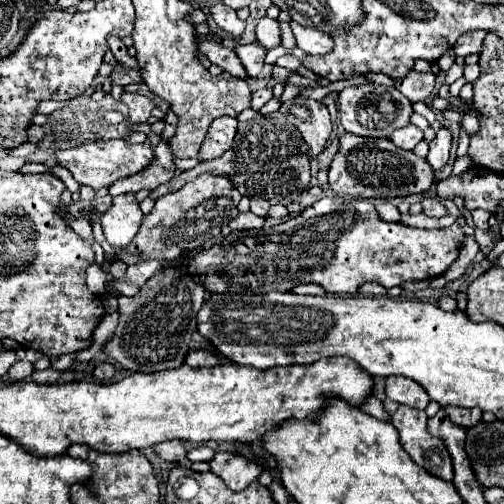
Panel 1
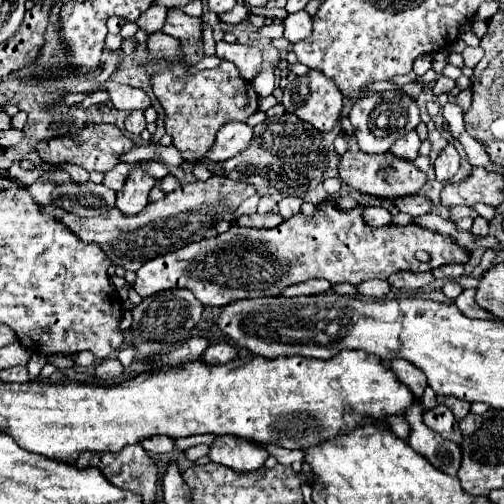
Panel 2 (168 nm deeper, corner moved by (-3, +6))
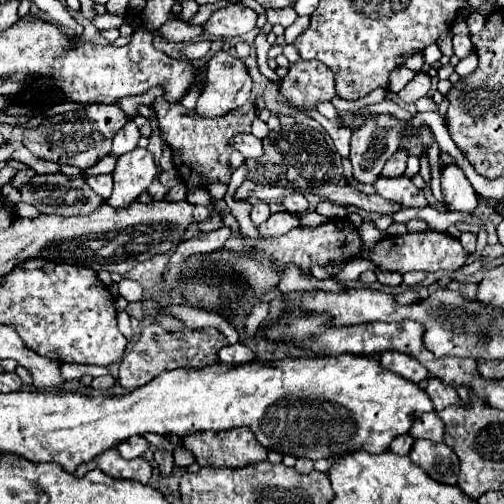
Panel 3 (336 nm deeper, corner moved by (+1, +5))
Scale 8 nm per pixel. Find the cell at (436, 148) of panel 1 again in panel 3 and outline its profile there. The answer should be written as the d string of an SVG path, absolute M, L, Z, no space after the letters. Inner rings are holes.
M453 164L441 170L441 192L449 212L473 212L477 208L477 192L465 174Z

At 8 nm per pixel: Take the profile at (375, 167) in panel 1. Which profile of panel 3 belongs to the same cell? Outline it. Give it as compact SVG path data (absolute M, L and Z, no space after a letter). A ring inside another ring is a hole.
M379 176L373 186L375 186L379 196L397 202L403 208L427 206L427 200L425 200L423 192L419 188L415 188L415 184L405 176L401 176L401 178L383 178L383 176Z

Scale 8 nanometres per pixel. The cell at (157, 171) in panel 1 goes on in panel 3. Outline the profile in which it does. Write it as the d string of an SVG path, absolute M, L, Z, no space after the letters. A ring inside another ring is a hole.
M99 174L99 176L89 176L87 184L103 198L107 200L111 190L113 190L113 176L111 174Z

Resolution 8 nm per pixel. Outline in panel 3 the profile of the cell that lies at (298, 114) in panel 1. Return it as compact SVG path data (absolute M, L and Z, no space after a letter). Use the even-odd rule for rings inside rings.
M299 60L291 64L279 92L299 110L313 110L319 102L335 96L333 72L317 60Z

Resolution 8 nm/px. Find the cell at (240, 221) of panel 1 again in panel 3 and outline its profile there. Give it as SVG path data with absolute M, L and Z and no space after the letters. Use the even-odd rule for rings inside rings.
M277 212L277 214L271 214L271 218L259 226L259 232L265 238L269 238L269 236L283 236L291 228L297 228L297 226L299 226L299 216L289 214L289 212Z

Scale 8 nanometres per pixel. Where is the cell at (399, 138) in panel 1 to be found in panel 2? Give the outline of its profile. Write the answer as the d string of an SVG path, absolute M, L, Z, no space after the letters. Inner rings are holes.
M409 131L405 133L405 137L399 137L395 143L393 143L393 155L401 157L401 159L409 159L413 161L417 155L419 155L419 145L421 145L421 139L417 135L417 131Z

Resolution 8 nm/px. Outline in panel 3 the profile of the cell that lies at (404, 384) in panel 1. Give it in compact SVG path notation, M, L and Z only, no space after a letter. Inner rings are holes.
M387 350L385 354L381 354L379 358L381 366L411 380L411 382L421 382L423 378L429 376L429 372L425 370L425 366L421 366L421 362L417 362L415 358L409 358L407 354L401 354L397 350Z

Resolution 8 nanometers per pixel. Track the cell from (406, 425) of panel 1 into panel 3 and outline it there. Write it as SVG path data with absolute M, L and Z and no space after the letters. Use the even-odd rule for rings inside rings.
M415 440L409 458L417 466L421 466L433 480L449 486L457 484L459 458L447 444L443 442L433 444L431 440Z

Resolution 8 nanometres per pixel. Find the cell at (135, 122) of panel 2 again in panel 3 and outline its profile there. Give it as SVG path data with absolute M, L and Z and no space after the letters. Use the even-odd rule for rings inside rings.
M133 120L127 122L127 126L123 126L115 138L113 138L113 148L111 148L111 156L121 156L129 150L135 150L137 148L137 142L139 142L139 128L135 126Z

